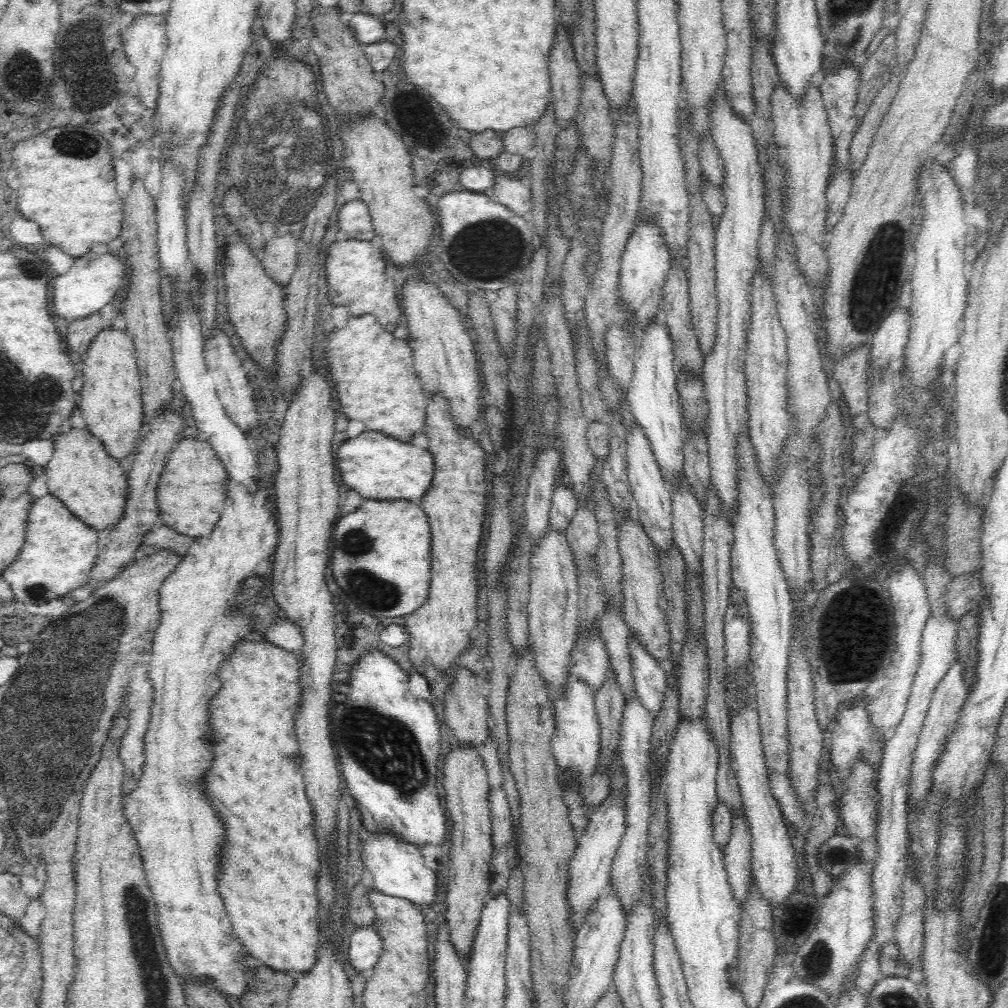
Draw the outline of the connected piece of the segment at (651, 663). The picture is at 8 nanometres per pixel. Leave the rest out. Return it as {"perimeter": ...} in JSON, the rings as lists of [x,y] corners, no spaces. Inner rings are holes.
{"perimeter":[[[631,630],[628,632],[628,654],[630,654],[634,689],[639,701],[656,715],[667,690],[664,665],[650,654],[647,647],[643,646],[641,640]]]}

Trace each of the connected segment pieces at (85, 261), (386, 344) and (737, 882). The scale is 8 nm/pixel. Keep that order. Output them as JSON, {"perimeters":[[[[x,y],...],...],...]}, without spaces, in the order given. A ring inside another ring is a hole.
{"perimeters":[[[[88,252],[84,256],[77,257],[72,268],[66,274],[56,277],[53,282],[50,292],[52,295],[52,316],[71,323],[98,313],[118,292],[124,274],[126,274],[126,267],[120,263],[118,255],[114,253],[95,255]]],[[[373,314],[349,315],[346,326],[334,326],[328,336],[320,360],[324,360],[323,368],[326,368],[334,400],[347,418],[362,420],[366,430],[384,433],[406,443],[412,434],[423,432],[428,395],[415,371],[413,352],[406,340],[396,340],[392,332],[386,330]]],[[[745,814],[744,818],[733,818],[732,836],[723,852],[723,857],[734,898],[740,905],[748,896],[752,862],[750,828]]]]}

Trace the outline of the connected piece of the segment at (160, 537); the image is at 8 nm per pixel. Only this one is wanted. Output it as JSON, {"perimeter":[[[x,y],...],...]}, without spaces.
{"perimeter":[[[162,524],[154,530],[148,530],[147,534],[143,537],[139,549],[145,555],[153,554],[161,549],[170,549],[178,552],[180,556],[184,556],[184,552],[188,550],[192,540],[192,537],[182,536],[180,532],[176,532],[173,528]]]}

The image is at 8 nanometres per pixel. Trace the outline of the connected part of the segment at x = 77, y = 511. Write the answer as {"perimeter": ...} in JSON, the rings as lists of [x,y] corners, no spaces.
{"perimeter":[[[66,427],[68,432],[60,432],[52,438],[52,456],[43,468],[46,474],[47,489],[61,500],[76,518],[98,531],[104,526],[114,525],[124,512],[125,496],[128,496],[127,475],[118,459],[112,458],[101,440],[98,440],[86,427]]]}

